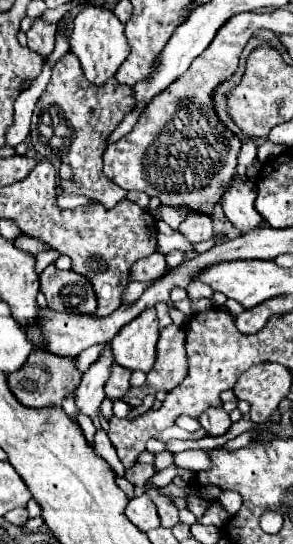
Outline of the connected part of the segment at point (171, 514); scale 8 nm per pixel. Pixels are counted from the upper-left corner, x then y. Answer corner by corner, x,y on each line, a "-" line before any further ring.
149,487
149,497
151,501
155,503
157,507
157,513
159,513
159,519
161,519
161,527
173,527
179,523
179,517
177,517
177,507
173,503
171,497
167,495
161,495
157,487

